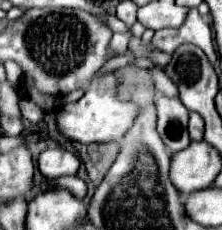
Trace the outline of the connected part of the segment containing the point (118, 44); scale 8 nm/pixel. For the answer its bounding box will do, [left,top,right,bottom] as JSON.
[111,30,131,54]

